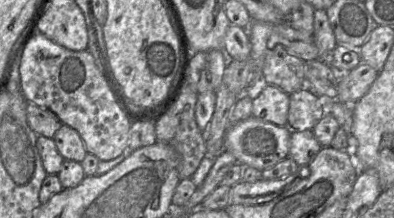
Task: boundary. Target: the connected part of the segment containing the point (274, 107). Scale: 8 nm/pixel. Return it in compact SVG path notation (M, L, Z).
M267 85L253 100L252 116L278 126L288 126L290 95L274 85Z

